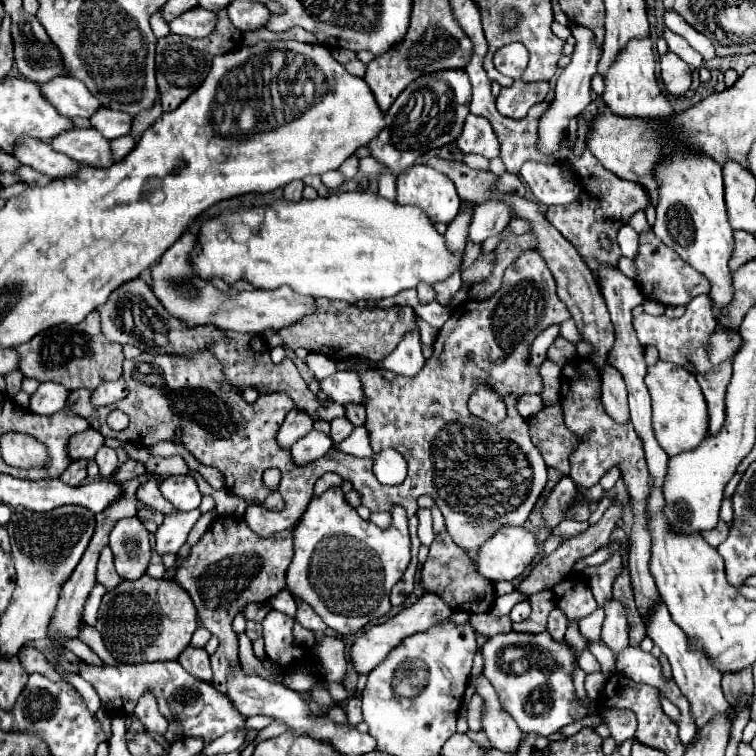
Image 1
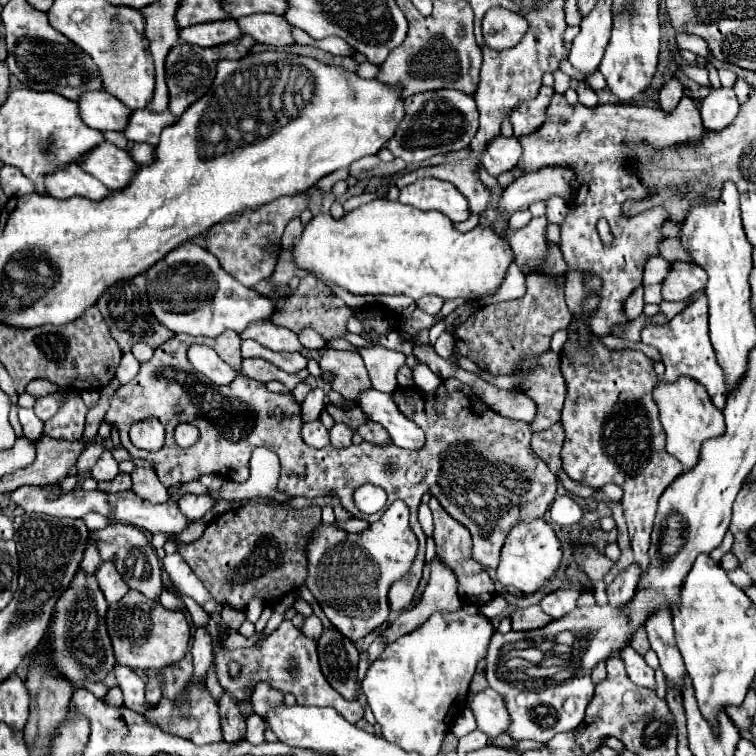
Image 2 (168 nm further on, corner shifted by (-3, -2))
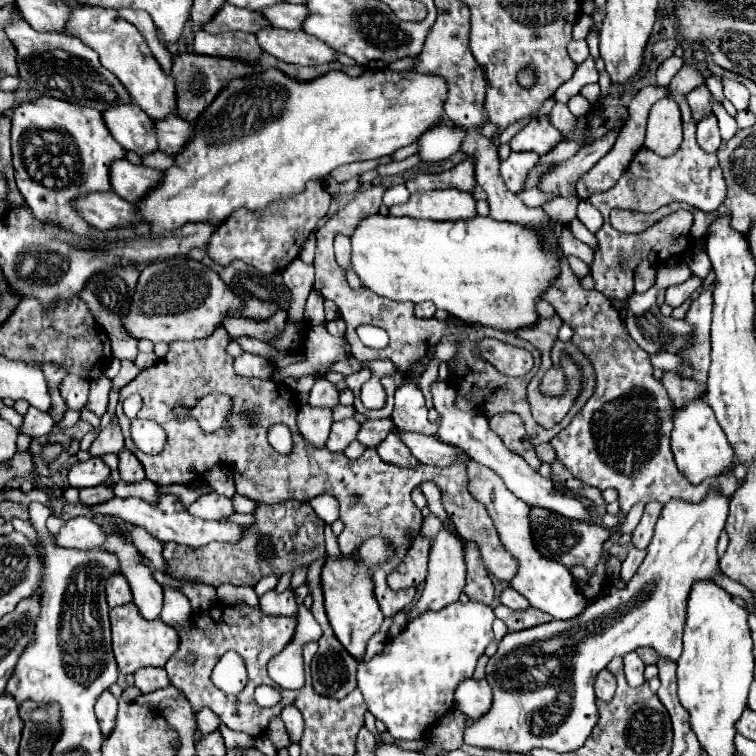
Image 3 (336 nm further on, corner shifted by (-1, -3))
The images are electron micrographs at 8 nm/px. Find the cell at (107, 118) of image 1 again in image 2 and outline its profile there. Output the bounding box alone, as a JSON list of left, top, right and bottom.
[126,109,176,147]

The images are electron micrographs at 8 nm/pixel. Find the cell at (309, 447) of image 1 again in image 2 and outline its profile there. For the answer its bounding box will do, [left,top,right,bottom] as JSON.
[302,419,330,449]

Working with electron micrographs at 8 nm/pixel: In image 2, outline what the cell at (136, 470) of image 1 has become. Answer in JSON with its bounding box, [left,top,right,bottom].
[98,475,132,493]

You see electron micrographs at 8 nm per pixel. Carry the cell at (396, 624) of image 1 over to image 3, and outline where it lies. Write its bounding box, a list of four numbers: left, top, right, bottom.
[408,526,466,622]

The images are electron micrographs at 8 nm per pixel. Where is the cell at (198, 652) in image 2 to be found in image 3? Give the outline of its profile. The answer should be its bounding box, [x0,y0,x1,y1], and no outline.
[196,708,218,734]

